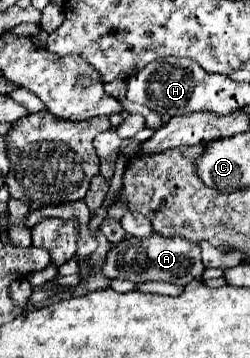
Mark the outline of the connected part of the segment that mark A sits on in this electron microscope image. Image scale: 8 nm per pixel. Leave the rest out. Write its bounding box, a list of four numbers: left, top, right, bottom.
[103,233,205,285]

